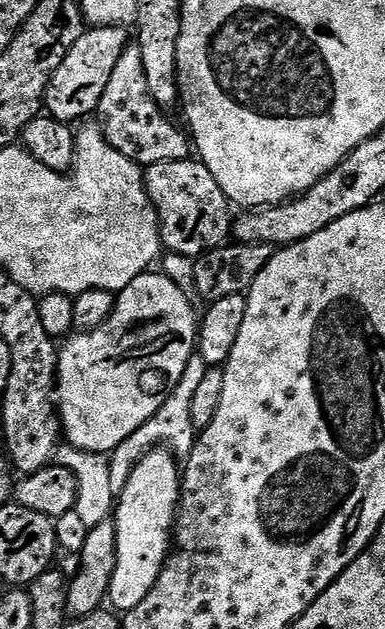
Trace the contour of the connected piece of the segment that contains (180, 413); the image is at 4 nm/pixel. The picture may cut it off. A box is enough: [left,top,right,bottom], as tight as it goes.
[110,356,208,486]

